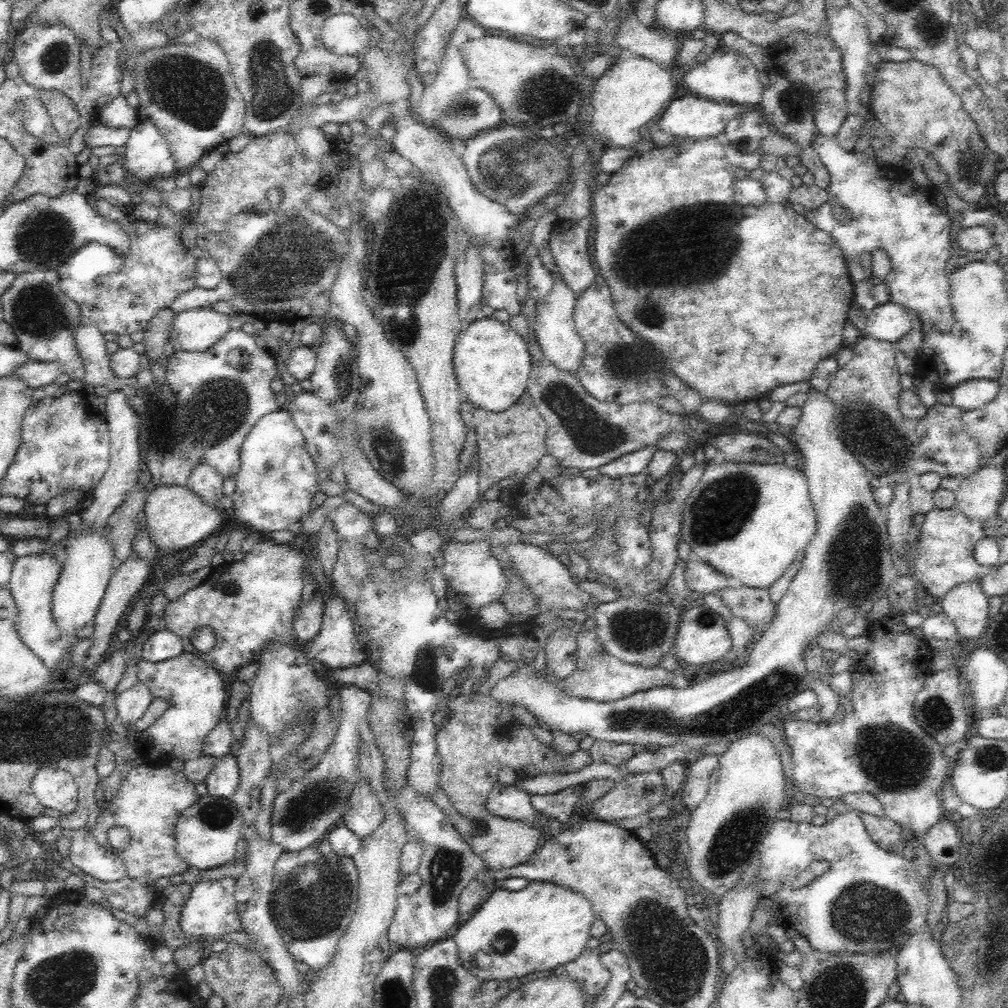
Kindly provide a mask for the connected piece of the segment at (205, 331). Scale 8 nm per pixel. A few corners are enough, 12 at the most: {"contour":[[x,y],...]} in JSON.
{"contour":[[215,309],[179,312],[169,341],[205,352],[235,325]]}

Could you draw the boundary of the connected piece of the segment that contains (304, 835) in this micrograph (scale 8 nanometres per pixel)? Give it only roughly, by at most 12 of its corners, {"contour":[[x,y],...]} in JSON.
{"contour":[[338,691],[322,760],[272,802],[271,841],[320,845],[349,808],[370,694]]}

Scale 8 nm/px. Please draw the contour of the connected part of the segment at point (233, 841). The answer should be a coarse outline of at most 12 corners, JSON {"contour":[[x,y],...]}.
{"contour":[[198,797],[178,818],[175,851],[198,870],[234,861],[244,816]]}

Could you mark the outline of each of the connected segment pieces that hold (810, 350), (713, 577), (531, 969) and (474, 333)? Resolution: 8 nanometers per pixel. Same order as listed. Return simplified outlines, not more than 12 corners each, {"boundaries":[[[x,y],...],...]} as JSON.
{"boundaries":[[[717,138],[593,189],[618,318],[703,400],[840,353],[842,247]],[[697,558],[684,570],[687,591],[710,595],[731,584]],[[497,889],[453,936],[482,980],[534,977],[592,937],[579,892]],[[475,320],[453,367],[468,402],[510,408],[527,388],[528,341],[508,322]]]}

